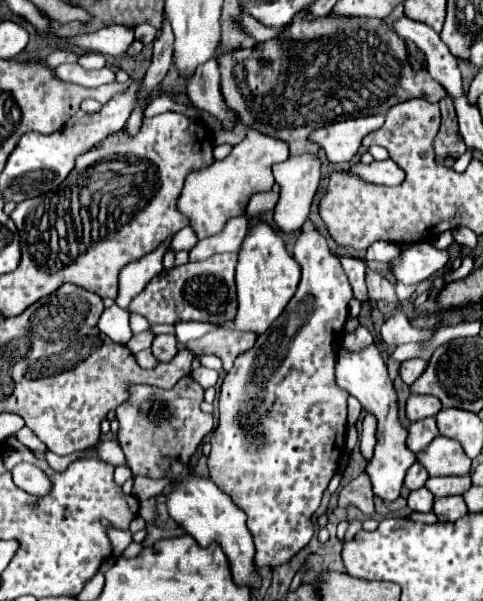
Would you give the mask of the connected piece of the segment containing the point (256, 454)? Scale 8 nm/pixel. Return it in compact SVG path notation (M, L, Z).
M307 221L303 225L301 235L297 237L297 243L295 243L293 257L295 257L295 261L301 267L299 289L293 295L293 299L289 301L289 305L285 307L285 311L281 313L281 317L277 317L277 321L265 331L265 335L261 333L257 337L253 349L249 349L249 353L243 353L241 357L237 357L233 369L225 375L225 381L221 385L221 395L219 395L219 427L211 435L211 453L209 453L209 475L211 475L211 481L223 493L227 493L231 497L231 501L239 509L245 511L247 529L251 531L253 541L255 541L255 549L257 549L257 553L255 553L257 567L281 565L281 563L289 561L299 549L303 549L311 541L311 537L313 537L311 517L313 517L313 513L317 511L317 507L321 503L321 495L327 489L329 479L337 473L339 459L341 459L341 455L345 451L345 429L347 429L345 425L347 425L347 397L349 397L349 393L345 389L341 389L337 385L337 381L335 381L335 361L337 361L337 353L341 349L343 335L345 335L343 327L345 327L345 321L347 321L347 315L349 315L347 313L347 305L353 299L351 285L347 281L347 275L345 275L339 259L329 253L329 245L327 245L325 237L321 233L317 233L317 229L315 229L315 225L311 221Z

